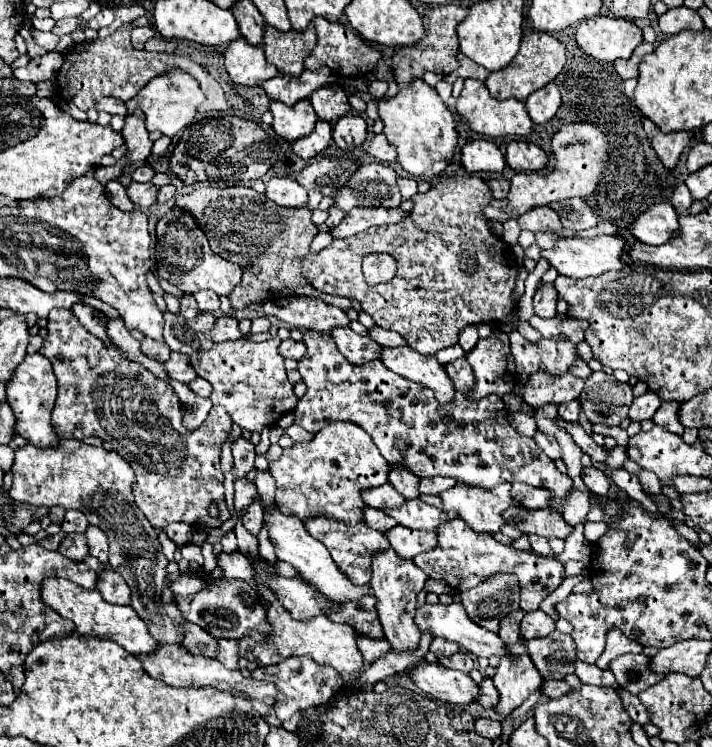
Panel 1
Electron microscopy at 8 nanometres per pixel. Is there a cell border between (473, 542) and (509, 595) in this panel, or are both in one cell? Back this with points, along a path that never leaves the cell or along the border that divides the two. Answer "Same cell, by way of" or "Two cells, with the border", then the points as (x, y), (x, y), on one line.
Two cells, with the border (460, 594), (465, 590), (481, 585), (488, 577), (492, 577), (493, 574), (514, 573), (518, 578), (520, 589), (520, 609)

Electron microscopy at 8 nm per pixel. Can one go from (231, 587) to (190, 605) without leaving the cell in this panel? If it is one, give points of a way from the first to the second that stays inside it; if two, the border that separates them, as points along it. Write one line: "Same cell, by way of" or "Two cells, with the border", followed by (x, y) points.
Same cell, by way of (211, 599)

